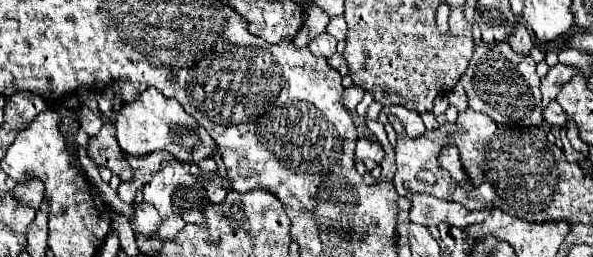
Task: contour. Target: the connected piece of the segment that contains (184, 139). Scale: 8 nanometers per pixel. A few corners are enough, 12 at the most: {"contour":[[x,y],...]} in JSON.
{"contour":[[146,88],[114,126],[138,158],[200,164],[216,140],[176,100]]}

